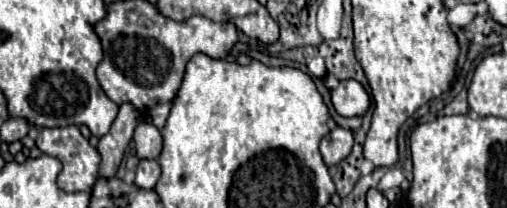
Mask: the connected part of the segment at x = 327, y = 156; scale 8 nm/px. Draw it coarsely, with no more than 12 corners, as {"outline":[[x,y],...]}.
{"outline":[[334,127],[320,143],[326,165],[346,159],[354,145],[350,129]]}

